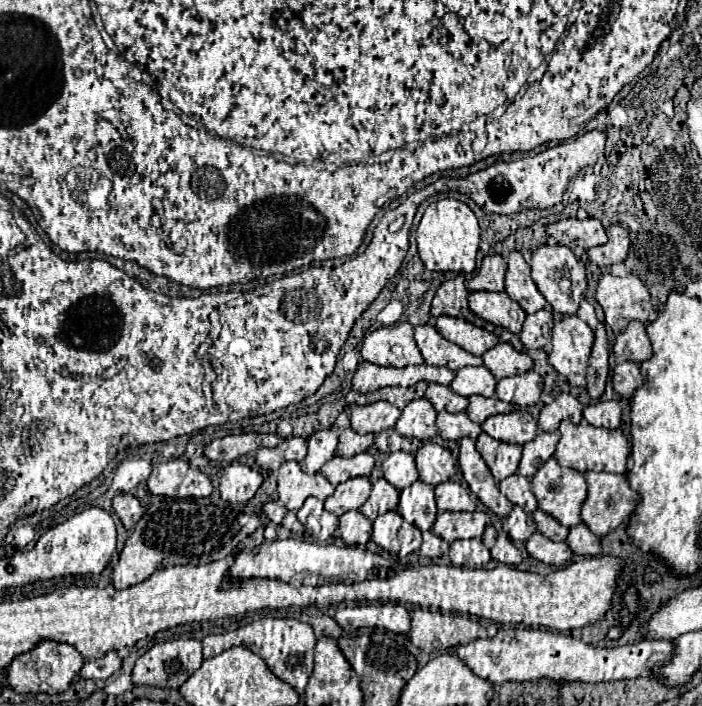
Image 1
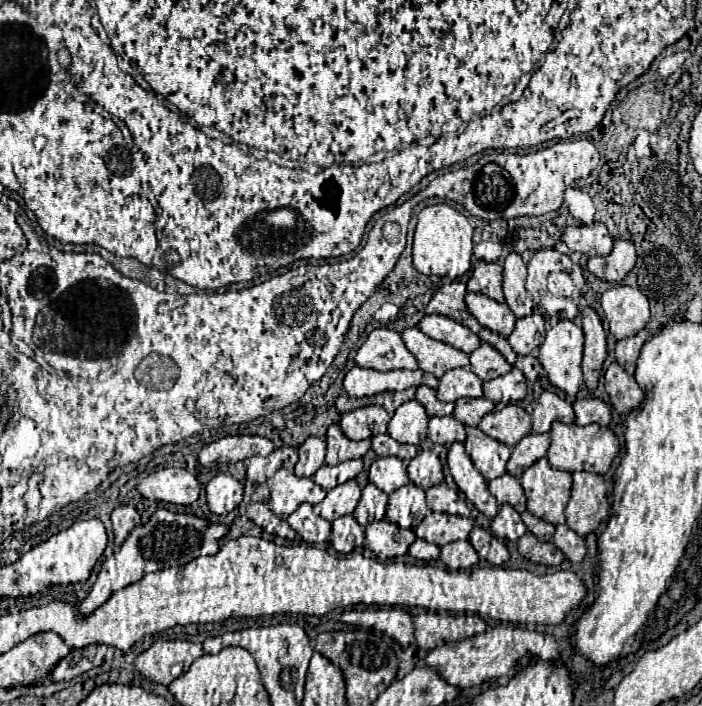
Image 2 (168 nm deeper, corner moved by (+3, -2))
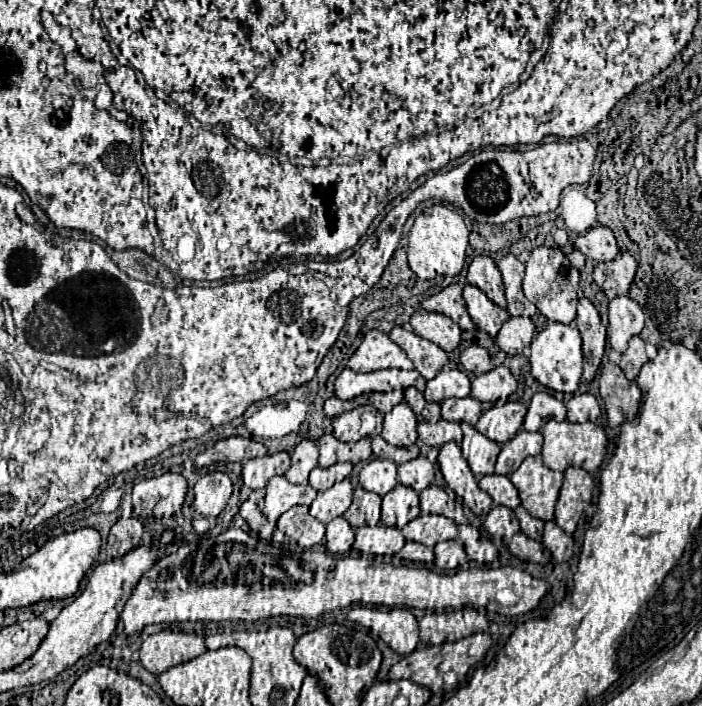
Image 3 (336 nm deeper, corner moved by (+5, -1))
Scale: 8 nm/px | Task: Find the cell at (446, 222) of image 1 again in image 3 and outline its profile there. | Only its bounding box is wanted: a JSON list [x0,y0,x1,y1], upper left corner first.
[408,205,468,279]

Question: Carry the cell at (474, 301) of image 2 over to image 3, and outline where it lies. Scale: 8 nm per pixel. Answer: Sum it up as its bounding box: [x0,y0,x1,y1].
[464,285,510,337]

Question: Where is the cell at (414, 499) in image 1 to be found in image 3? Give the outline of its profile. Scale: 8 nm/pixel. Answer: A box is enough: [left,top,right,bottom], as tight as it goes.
[382,485,420,529]

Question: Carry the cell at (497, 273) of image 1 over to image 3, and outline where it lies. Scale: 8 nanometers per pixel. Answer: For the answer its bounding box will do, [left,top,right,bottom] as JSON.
[468,257,506,309]

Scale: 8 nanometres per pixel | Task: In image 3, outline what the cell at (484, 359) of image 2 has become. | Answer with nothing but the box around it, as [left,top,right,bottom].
[460,345,494,375]

